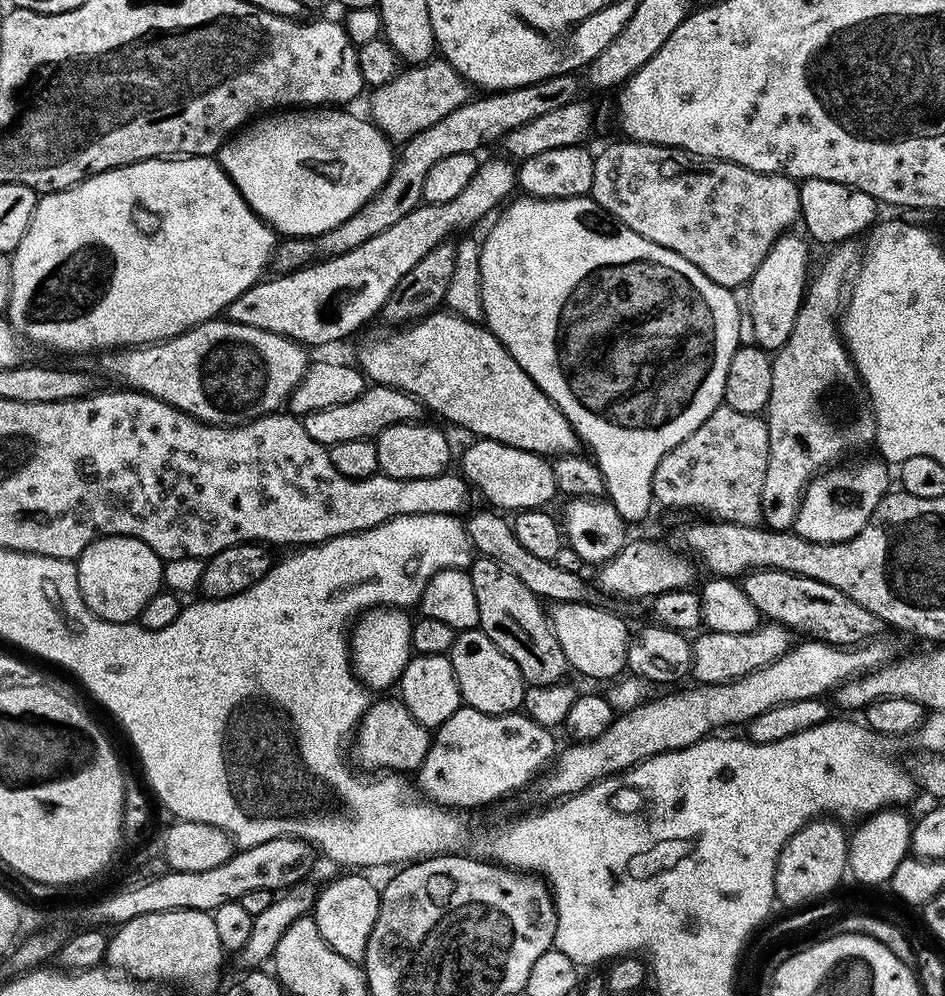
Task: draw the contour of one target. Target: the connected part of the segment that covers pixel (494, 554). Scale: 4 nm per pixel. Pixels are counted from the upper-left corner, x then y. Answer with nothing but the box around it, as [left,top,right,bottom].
[466,511,602,606]

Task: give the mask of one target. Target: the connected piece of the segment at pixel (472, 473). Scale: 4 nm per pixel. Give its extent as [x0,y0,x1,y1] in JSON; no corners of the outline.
[462,438,557,510]

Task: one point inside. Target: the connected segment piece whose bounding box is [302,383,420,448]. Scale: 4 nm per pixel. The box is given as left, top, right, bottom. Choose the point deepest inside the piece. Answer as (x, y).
(379, 406)

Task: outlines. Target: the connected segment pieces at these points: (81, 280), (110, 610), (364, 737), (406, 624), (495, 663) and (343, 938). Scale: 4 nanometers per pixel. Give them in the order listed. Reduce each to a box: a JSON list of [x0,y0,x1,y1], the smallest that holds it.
[[6,156,278,352],[75,536,162,621],[352,700,430,774],[350,606,411,690],[450,631,526,716],[314,875,381,962]]

